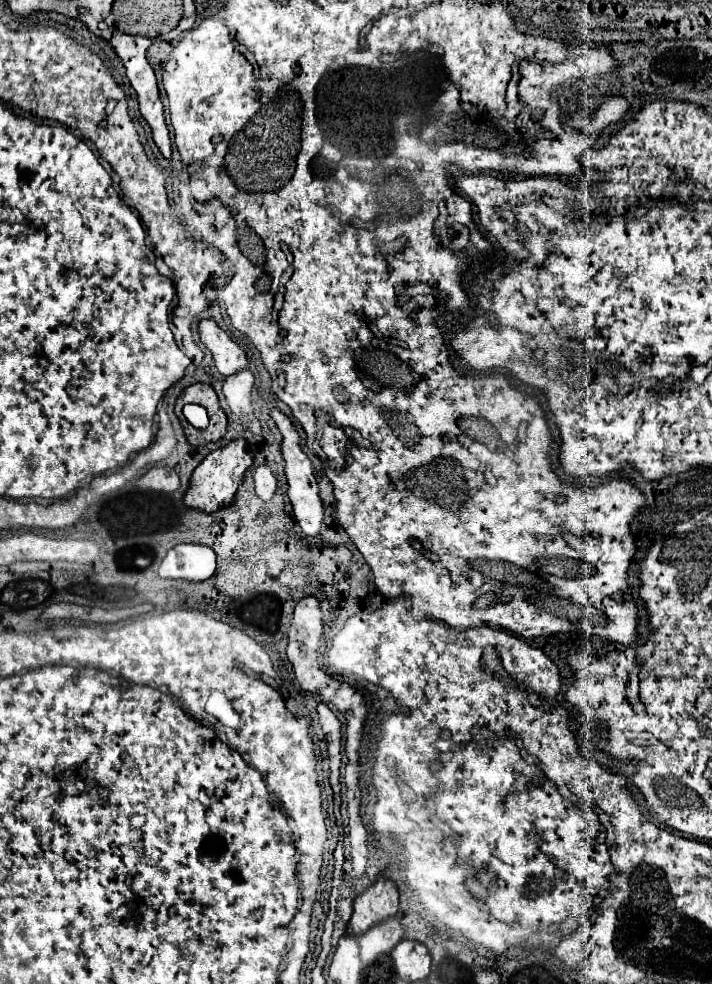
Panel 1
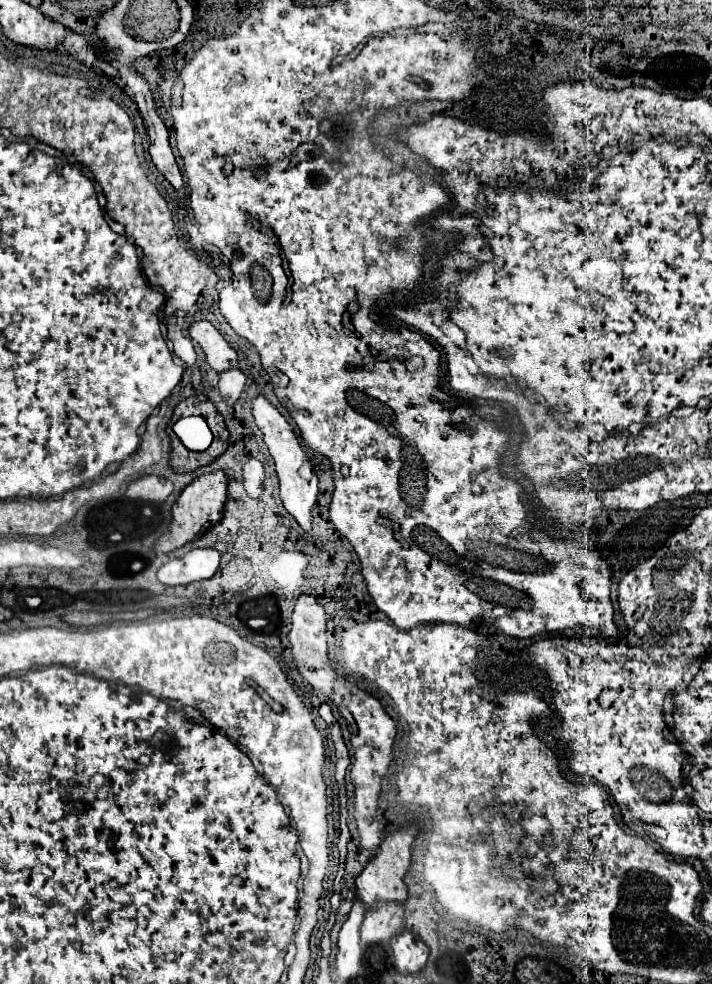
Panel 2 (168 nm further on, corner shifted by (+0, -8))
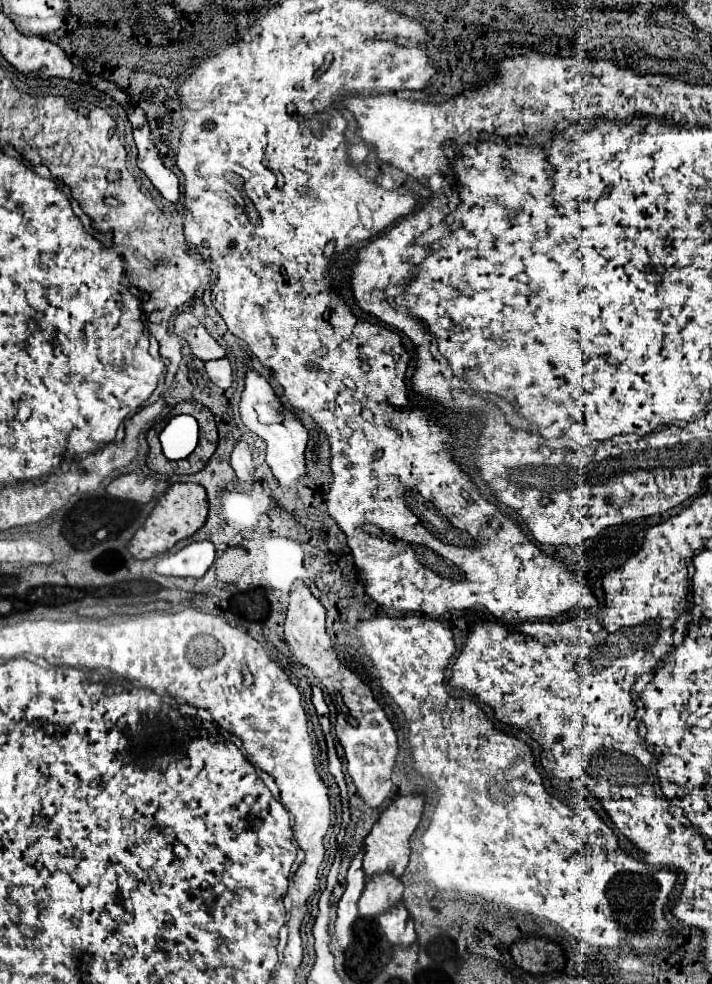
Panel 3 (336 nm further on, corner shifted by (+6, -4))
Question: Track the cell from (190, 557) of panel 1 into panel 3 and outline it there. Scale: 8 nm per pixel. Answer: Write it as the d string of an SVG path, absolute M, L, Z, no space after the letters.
M192 542L176 552L162 556L156 562L156 572L162 576L192 576L200 578L214 562L212 542Z

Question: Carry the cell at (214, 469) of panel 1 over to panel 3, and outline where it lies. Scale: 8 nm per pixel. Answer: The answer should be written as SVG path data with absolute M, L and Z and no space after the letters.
M170 484L166 492L158 498L150 516L142 524L142 528L128 542L128 550L136 560L148 560L156 554L168 552L176 542L192 536L198 528L204 526L208 516L208 500L206 492L198 484Z

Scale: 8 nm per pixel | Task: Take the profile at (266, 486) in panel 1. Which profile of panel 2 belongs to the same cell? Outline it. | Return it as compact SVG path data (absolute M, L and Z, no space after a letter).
M248 460L244 464L244 488L250 498L260 498L264 488L264 468L258 460Z

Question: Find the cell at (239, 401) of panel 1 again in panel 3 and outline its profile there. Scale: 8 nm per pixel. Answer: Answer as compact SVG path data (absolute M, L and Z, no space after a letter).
M222 358L222 360L208 360L204 364L206 368L206 374L210 376L210 380L220 386L220 388L230 388L232 384L232 368L230 368L230 362L228 358Z

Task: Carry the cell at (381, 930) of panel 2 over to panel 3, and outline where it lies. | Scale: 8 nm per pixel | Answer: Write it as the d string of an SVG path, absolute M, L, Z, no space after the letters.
M382 872L366 878L364 892L358 900L360 916L376 918L382 910L388 910L390 906L400 902L402 892L404 892L402 882L394 878L390 872Z

